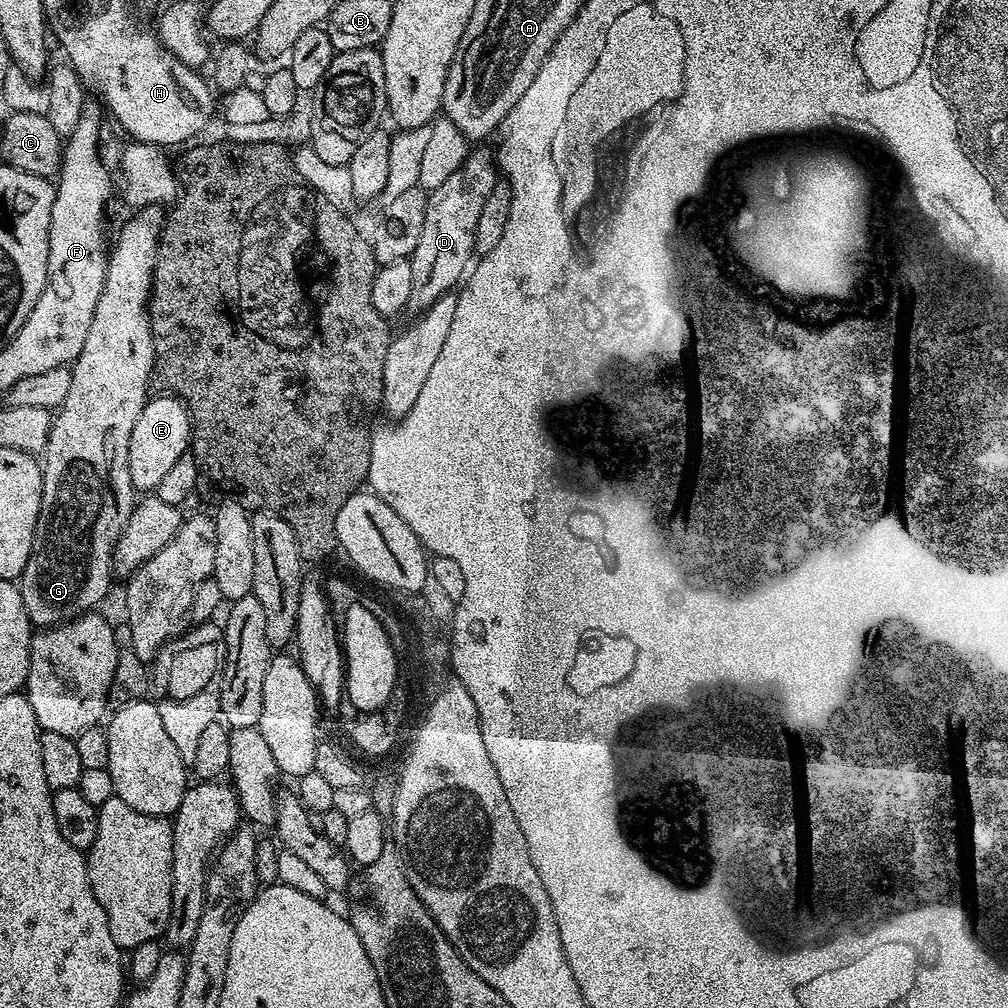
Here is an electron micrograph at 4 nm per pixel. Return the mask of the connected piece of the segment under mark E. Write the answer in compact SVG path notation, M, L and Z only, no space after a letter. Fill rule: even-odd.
M172 394L167 395L153 395L145 403L142 414L138 414L138 422L134 422L134 434L130 434L130 478L132 485L144 494L155 490L158 482L162 482L162 477L174 466L174 462L178 462L178 458L182 458L182 454L190 448L192 417L183 400Z

